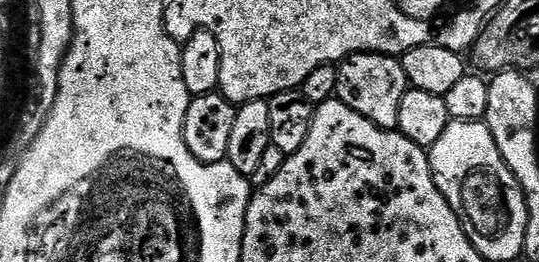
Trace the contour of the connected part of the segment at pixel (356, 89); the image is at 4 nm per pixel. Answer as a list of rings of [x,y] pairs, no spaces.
[[[350,54],[337,66],[335,98],[383,130],[398,130],[397,112],[408,89],[402,61],[390,54]]]

